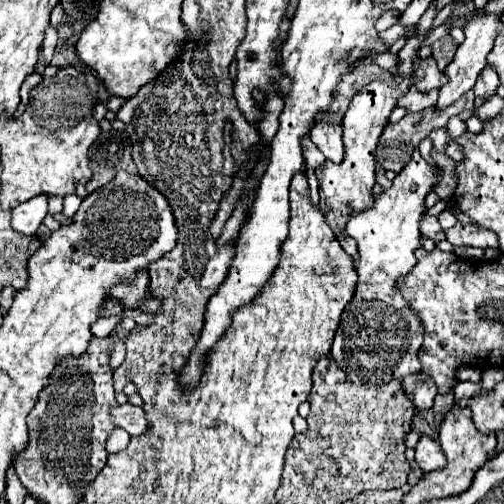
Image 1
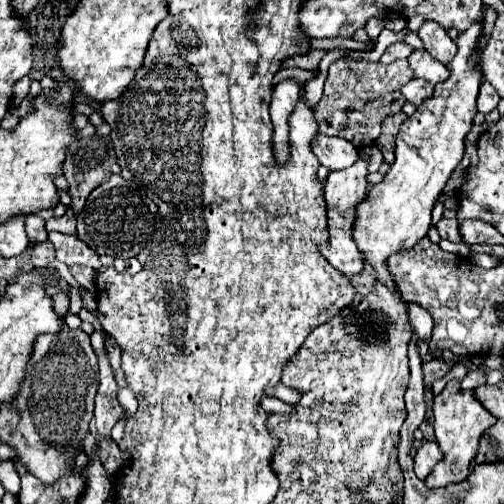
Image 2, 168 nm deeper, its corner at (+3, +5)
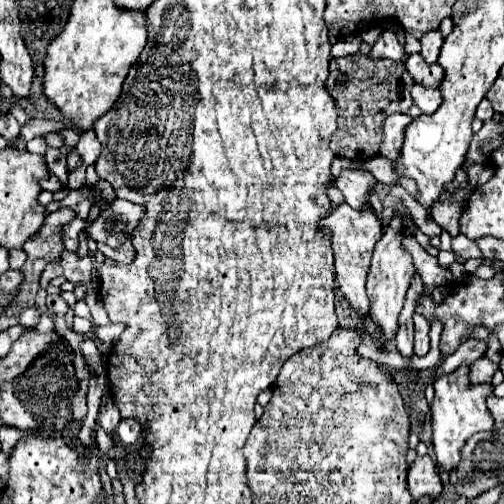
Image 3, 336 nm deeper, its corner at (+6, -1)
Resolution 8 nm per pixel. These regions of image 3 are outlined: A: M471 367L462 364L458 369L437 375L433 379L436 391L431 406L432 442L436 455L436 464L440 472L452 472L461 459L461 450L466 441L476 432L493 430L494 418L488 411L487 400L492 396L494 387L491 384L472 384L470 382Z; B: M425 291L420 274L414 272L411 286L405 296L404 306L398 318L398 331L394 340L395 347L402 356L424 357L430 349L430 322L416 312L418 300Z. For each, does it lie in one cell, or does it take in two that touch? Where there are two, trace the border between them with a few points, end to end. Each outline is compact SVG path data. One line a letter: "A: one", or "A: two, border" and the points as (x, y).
A: one
B: two, border (415, 311), (412, 316), (412, 349), (414, 354)

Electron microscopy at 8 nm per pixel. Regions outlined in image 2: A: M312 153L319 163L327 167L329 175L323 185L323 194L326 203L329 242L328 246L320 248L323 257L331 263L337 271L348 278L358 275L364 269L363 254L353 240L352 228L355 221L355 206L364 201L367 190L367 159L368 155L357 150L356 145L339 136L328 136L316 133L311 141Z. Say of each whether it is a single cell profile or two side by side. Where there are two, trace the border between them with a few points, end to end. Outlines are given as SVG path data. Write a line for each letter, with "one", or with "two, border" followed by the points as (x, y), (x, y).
A: two, border (358, 150), (356, 159), (350, 165), (342, 169), (329, 171)

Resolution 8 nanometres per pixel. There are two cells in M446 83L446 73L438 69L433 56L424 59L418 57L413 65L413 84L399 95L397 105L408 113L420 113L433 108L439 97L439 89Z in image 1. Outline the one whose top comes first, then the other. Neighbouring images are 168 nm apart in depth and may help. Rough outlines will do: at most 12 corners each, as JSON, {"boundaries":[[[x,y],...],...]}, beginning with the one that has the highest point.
{"boundaries":[[[433,56],[418,57],[413,65],[417,90],[442,89],[445,72],[438,69]],[[414,83],[399,95],[397,105],[408,113],[435,107],[439,89],[417,90]]]}

